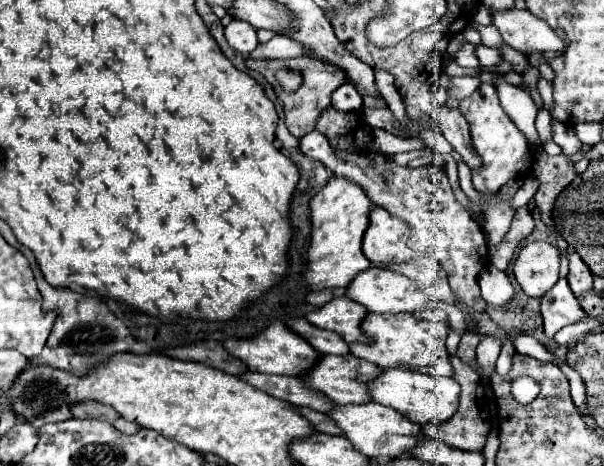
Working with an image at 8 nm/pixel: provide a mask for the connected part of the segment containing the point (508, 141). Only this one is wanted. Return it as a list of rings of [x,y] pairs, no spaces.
[[[482,83],[468,99],[460,103],[460,111],[466,117],[474,141],[474,149],[484,159],[484,167],[476,173],[472,173],[474,189],[480,193],[496,193],[506,181],[518,177],[522,171],[524,175],[532,173],[534,155],[530,155],[528,143],[524,133],[514,125],[512,119],[508,119],[506,111],[500,107],[498,93],[494,85]]]

